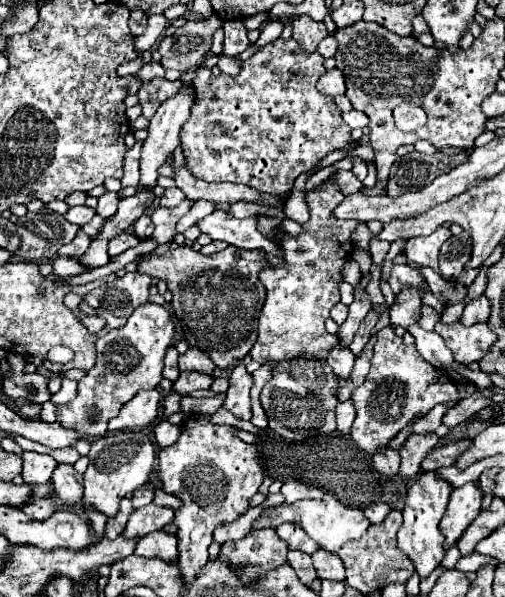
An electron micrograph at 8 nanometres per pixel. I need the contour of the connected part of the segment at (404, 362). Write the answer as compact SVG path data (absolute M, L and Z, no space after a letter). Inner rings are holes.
M385 327L377 333L375 353L371 359L371 371L361 387L351 393L351 399L357 407L357 417L351 427L351 437L369 455L377 449L389 445L389 441L417 415L427 413L437 403L461 399L455 383L443 373L437 371L429 361L425 361L415 345L405 345L401 337L393 333L391 327Z

